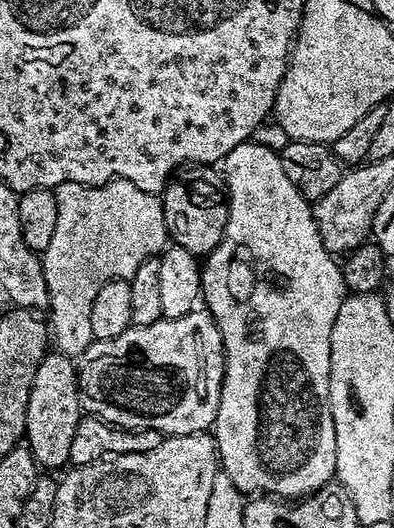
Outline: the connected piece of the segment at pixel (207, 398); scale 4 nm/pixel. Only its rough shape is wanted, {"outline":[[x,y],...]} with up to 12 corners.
{"outline":[[206,308],[92,341],[84,414],[169,437],[215,424]]}

